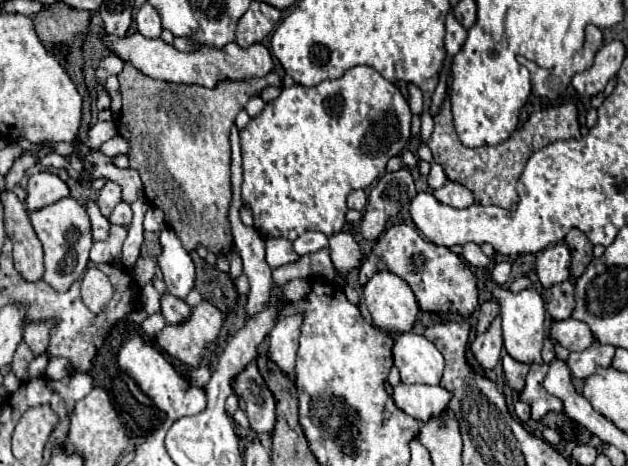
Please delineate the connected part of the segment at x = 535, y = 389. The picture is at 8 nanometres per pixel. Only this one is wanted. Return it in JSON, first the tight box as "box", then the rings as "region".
{"box":[519,338,563,421],"region":[[[547,338],[545,346],[543,346],[543,364],[535,364],[535,362],[531,364],[531,370],[525,378],[525,388],[519,394],[519,400],[523,400],[525,404],[531,406],[531,418],[536,421],[541,420],[551,410],[563,412],[563,402],[543,388],[543,378],[547,374],[549,362],[553,358],[555,358],[553,342],[551,342],[551,338]]]}

